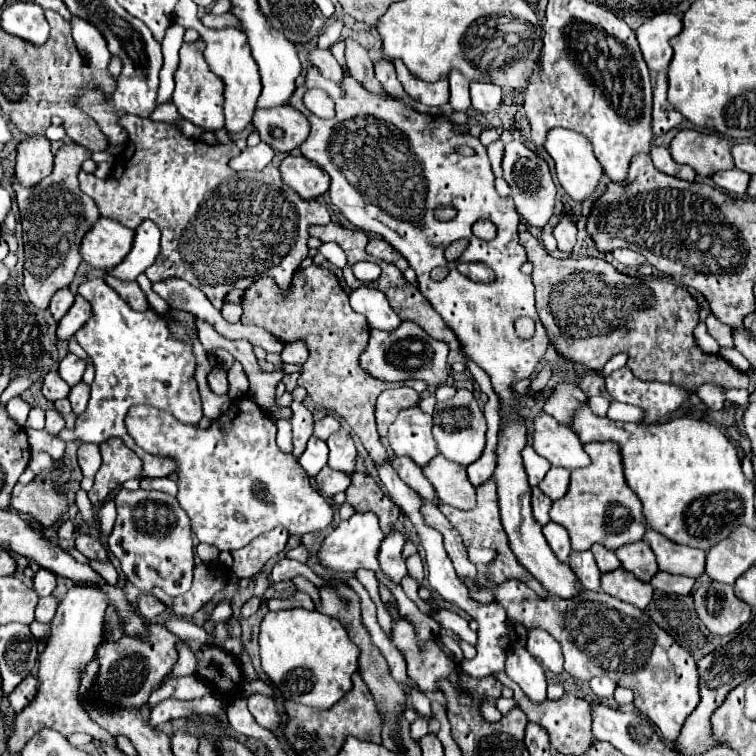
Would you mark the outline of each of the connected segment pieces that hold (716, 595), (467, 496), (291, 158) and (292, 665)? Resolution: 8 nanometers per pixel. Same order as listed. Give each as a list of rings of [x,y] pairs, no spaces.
[[[703,581],[693,599],[699,619],[713,635],[729,635],[751,617],[751,607],[733,593],[731,585]]]
[[[437,455],[423,467],[423,475],[433,485],[441,503],[463,511],[475,507],[475,487],[467,481],[463,465]]]
[[[287,155],[279,163],[279,171],[285,185],[297,191],[303,199],[317,199],[327,193],[327,173],[303,155]]]
[[[307,609],[269,611],[261,621],[259,653],[263,671],[285,699],[319,709],[329,709],[351,689],[351,675],[357,671],[359,657],[359,649],[335,619]]]

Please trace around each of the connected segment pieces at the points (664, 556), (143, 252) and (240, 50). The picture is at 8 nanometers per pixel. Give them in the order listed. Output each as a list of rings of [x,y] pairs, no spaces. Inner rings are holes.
[[[649,527],[645,531],[643,539],[651,545],[661,571],[679,573],[679,575],[687,575],[687,577],[701,577],[703,575],[705,551],[689,547],[689,545],[673,543],[665,535],[661,535]]]
[[[149,219],[143,221],[135,231],[133,249],[129,251],[129,255],[115,269],[109,269],[107,273],[121,281],[135,281],[137,275],[141,275],[147,267],[155,263],[161,249],[159,239],[161,239],[161,233],[155,227],[155,223]]]
[[[201,25],[199,33],[207,43],[205,59],[211,71],[219,75],[225,83],[225,129],[227,133],[241,133],[251,123],[251,115],[257,107],[257,97],[261,93],[261,79],[257,71],[257,63],[251,57],[251,49],[247,45],[247,37],[243,37],[243,31],[235,27],[225,27],[215,31]]]

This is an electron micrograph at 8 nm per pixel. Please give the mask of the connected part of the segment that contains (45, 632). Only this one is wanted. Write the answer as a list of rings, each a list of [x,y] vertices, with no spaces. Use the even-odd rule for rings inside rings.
[[[34,620],[29,627],[37,642],[41,642],[43,638],[48,638],[50,636],[50,624],[43,624]]]

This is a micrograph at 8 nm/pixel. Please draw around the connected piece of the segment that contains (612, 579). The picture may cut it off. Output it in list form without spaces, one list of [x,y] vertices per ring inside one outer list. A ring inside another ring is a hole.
[[[623,567],[601,575],[601,589],[607,595],[639,609],[645,609],[653,597],[653,587],[645,581],[639,581],[637,577],[631,577],[631,573],[627,573]]]

